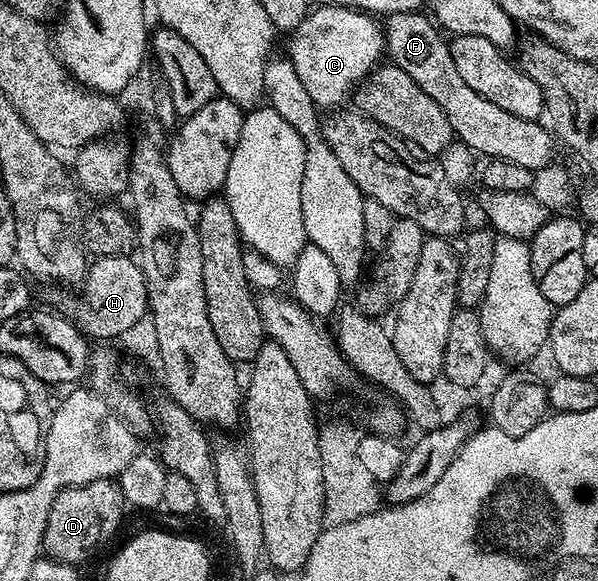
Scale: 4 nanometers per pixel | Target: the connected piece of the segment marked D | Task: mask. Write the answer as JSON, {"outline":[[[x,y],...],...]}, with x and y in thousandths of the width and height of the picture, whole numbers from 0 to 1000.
{"outline":[[[191,824],[164,826],[137,833],[127,840],[102,840],[95,857],[89,857],[89,878],[82,878],[82,898],[75,905],[72,921],[70,948],[84,962],[100,964],[104,971],[137,972],[137,964],[164,940],[171,929],[179,929],[199,909],[199,900],[206,895],[206,874],[209,862],[197,831]]]}

